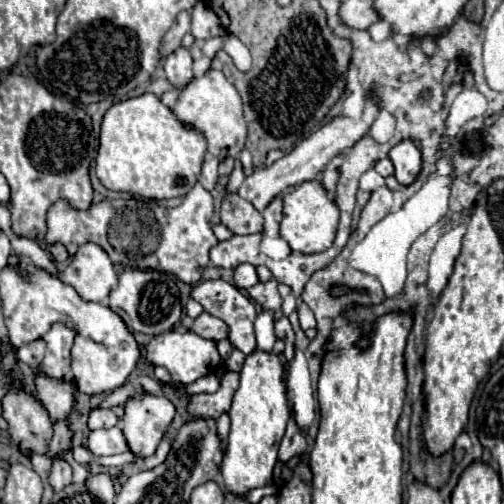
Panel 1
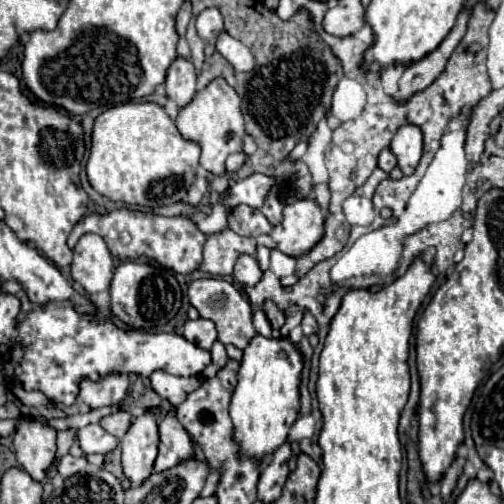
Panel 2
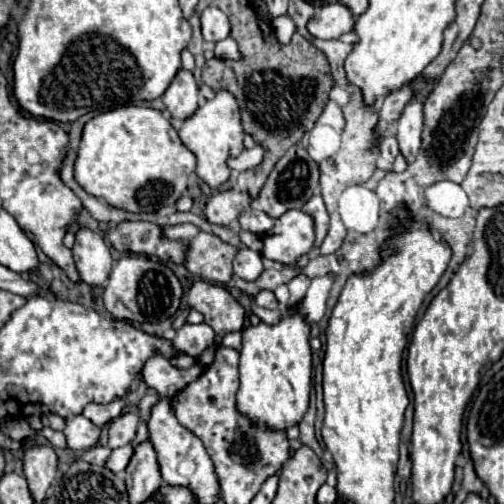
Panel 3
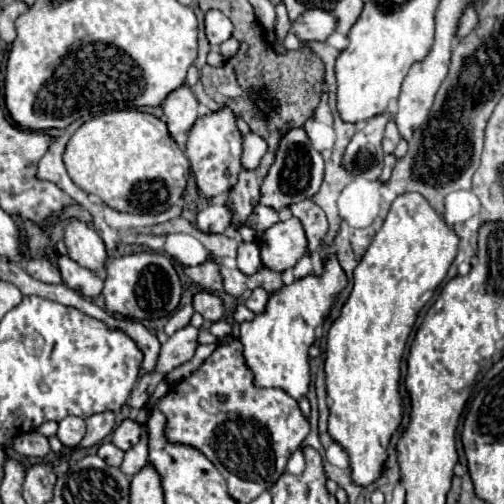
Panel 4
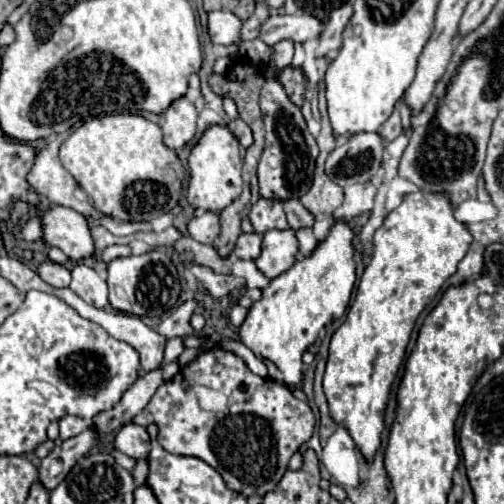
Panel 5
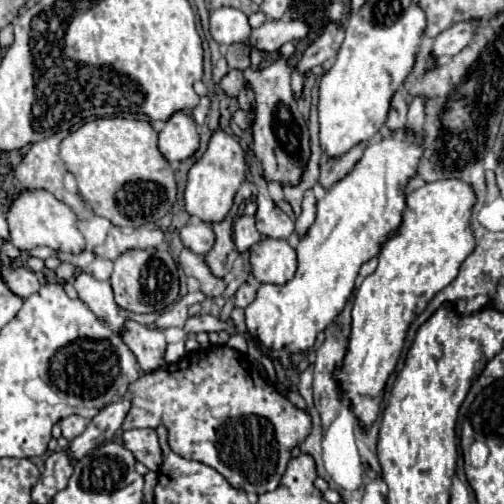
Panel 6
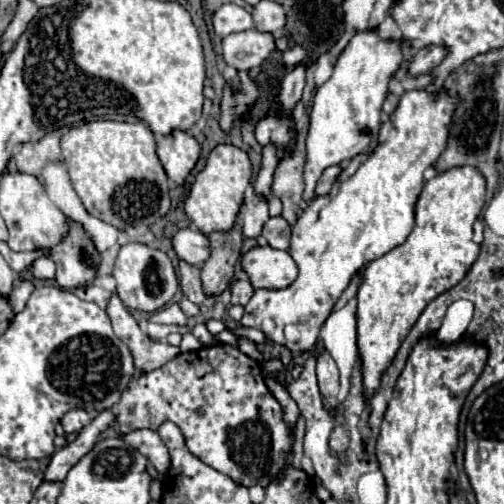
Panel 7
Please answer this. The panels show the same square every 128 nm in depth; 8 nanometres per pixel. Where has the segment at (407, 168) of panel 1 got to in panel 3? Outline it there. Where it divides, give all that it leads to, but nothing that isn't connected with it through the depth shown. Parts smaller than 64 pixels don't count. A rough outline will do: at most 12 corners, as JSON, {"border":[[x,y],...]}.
{"border":[[414,80],[416,98],[398,124],[398,146],[414,162],[422,142],[422,106],[428,82]]}

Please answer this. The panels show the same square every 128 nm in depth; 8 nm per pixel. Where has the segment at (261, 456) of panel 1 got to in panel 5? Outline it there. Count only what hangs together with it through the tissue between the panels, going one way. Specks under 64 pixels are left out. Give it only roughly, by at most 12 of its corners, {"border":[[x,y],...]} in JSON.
{"border":[[336,222],[262,290],[238,330],[268,378],[302,354],[346,312],[354,232]]}

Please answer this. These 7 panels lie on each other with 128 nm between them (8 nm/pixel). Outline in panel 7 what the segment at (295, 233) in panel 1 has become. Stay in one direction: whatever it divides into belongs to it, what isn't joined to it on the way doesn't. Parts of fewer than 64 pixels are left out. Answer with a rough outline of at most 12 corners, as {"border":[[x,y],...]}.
{"border":[[254,246],[242,268],[254,288],[286,288],[298,268],[286,250]]}

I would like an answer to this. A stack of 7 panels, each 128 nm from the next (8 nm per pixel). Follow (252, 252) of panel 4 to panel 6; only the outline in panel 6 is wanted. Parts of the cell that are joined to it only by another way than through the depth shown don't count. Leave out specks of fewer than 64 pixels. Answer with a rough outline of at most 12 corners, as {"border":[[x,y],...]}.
{"border":[[240,216],[234,224],[238,252],[248,252],[262,236],[254,216]]}

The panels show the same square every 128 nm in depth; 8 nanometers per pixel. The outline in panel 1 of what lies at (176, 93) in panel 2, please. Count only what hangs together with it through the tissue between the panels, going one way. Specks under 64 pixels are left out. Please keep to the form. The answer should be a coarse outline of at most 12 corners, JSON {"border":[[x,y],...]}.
{"border":[[178,46],[166,60],[166,78],[184,88],[192,74],[190,50]]}

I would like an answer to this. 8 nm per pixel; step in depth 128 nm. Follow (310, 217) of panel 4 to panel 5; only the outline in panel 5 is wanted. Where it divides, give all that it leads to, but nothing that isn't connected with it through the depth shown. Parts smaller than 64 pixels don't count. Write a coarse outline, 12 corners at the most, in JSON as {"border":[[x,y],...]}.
{"border":[[286,200],[284,212],[292,230],[310,228],[314,214],[300,200]]}

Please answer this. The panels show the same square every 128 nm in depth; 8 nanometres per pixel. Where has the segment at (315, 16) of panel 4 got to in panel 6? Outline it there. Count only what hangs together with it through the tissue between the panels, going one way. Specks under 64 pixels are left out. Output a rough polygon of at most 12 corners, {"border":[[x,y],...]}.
{"border":[[268,20],[252,30],[250,44],[276,52],[306,38],[302,20]]}

